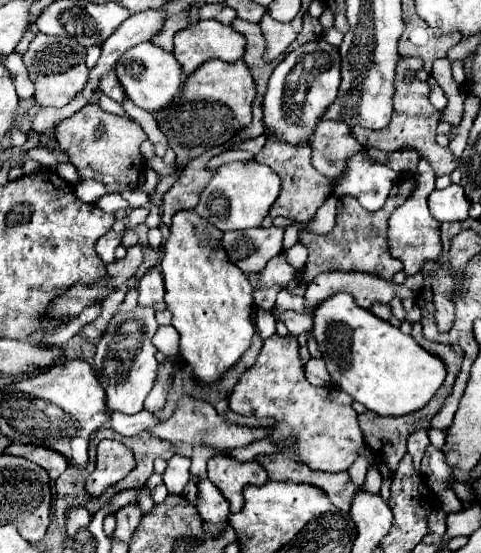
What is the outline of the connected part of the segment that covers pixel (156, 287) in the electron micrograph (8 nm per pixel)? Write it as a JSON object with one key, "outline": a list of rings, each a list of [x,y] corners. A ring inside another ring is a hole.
{"outline":[[[156,267],[148,269],[142,275],[142,279],[138,283],[138,293],[140,293],[138,305],[152,307],[156,311],[166,309],[166,305],[164,305],[164,281],[162,281],[162,273]]]}

